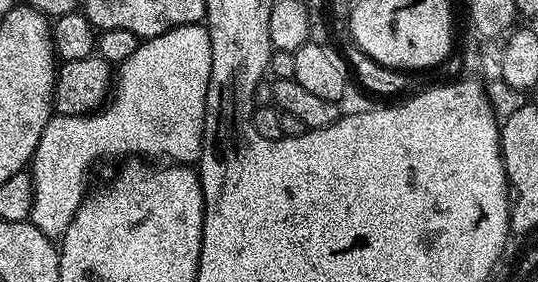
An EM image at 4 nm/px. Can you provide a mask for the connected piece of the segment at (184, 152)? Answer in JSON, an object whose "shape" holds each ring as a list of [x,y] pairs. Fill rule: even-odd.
{"shape":[[[192,23],[191,25],[183,25],[182,27],[172,27],[167,33],[159,33],[159,37],[151,37],[150,39],[138,42],[137,48],[135,49],[135,53],[131,53],[131,57],[127,57],[127,61],[123,61],[115,71],[115,82],[111,88],[111,98],[106,102],[105,106],[101,108],[100,111],[95,111],[91,115],[58,115],[54,114],[52,118],[50,118],[49,124],[43,129],[43,133],[39,137],[39,145],[35,149],[35,153],[33,154],[31,160],[31,174],[33,177],[33,208],[31,209],[31,213],[29,214],[28,222],[35,224],[37,228],[39,228],[44,235],[48,235],[50,237],[60,237],[64,235],[65,230],[69,225],[71,225],[71,221],[75,217],[75,213],[81,208],[81,204],[85,202],[87,198],[87,190],[85,191],[85,186],[88,185],[89,179],[89,170],[92,169],[93,163],[97,163],[100,159],[117,159],[120,155],[129,155],[125,157],[144,157],[149,161],[168,161],[173,165],[193,165],[198,162],[201,158],[201,138],[205,136],[205,98],[207,97],[207,85],[209,84],[209,78],[211,77],[211,37],[209,36],[209,28],[202,25],[201,23]]]}

